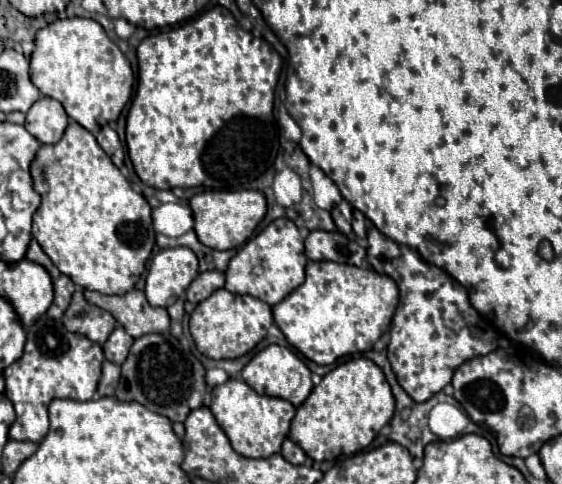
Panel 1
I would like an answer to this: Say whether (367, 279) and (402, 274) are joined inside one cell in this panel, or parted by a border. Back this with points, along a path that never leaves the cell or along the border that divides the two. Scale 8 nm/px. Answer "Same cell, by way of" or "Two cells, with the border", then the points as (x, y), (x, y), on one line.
Two cells, with the border (368, 266), (382, 275), (392, 277), (399, 289), (399, 305), (394, 313), (389, 332)

